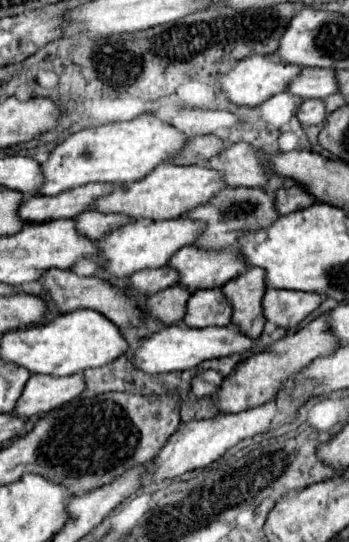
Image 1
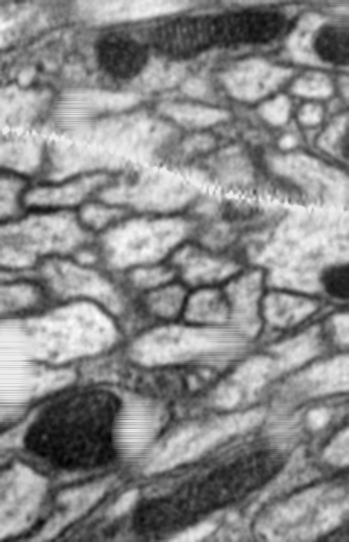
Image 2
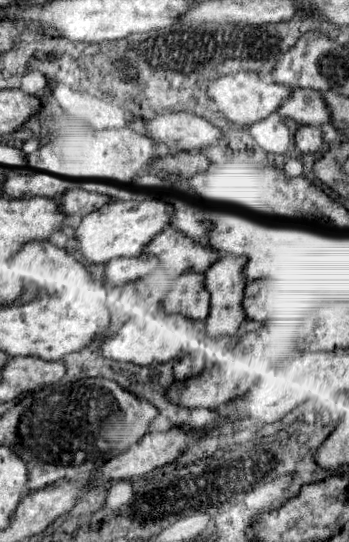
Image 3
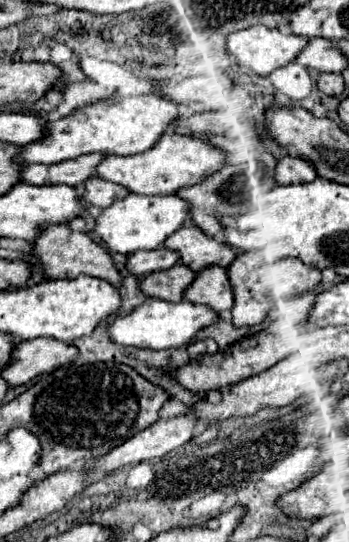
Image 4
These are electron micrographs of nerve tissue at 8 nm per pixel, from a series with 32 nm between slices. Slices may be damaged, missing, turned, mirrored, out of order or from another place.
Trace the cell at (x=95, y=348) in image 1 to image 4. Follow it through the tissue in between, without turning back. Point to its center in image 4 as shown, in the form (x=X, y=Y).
(x=64, y=309)

